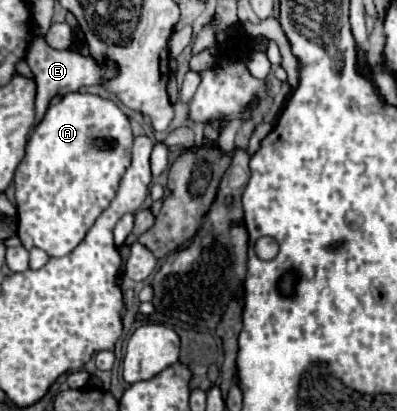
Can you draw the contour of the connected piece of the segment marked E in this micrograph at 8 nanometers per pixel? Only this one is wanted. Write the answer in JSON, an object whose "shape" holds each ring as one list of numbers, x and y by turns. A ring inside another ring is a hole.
{"shape":[[34,36,26,48,24,54,26,64,30,66,36,86,38,86,38,94,36,94,36,122,34,126,38,126,50,106,50,100,54,96,64,96,70,92,78,92,82,86,94,86,94,84,102,84,106,78,112,78,116,74,116,66,114,62,104,62,98,64,88,56,82,56,78,52,72,50,54,50,46,44,46,40,42,36]]}

